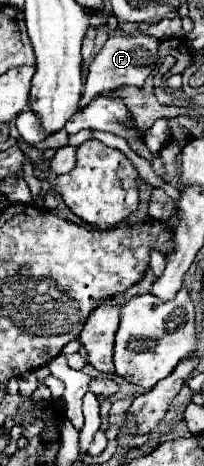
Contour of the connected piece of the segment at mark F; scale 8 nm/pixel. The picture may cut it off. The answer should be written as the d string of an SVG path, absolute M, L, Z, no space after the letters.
M144 33L134 35L134 37L126 37L126 35L110 37L104 43L104 47L100 49L100 53L90 63L90 71L88 71L86 85L84 85L79 103L80 107L84 107L88 101L92 101L92 97L104 93L104 91L118 89L122 85L142 87L146 77L152 73L150 69L154 69L154 65L158 63L158 45L160 45L160 39L156 39L154 35L144 35Z

